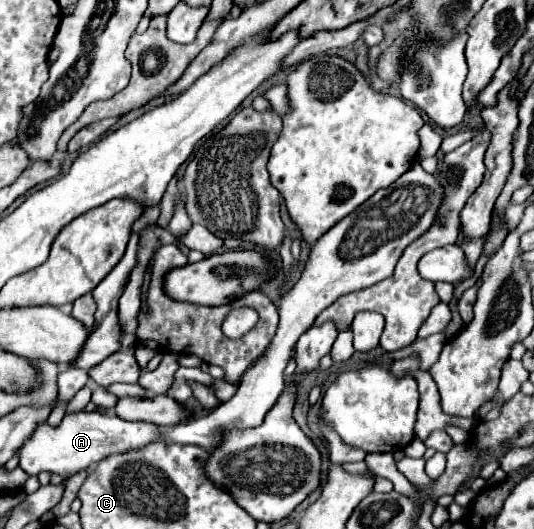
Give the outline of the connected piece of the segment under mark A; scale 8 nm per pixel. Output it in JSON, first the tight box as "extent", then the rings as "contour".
{"extent":[18,410,162,478],"contour":[[[84,410],[78,414],[64,416],[60,426],[54,428],[46,422],[40,424],[32,434],[32,438],[18,450],[18,456],[20,456],[20,468],[30,476],[36,476],[46,470],[70,478],[72,474],[78,474],[112,454],[138,450],[144,448],[146,444],[160,440],[162,440],[162,430],[150,422],[126,422],[110,412],[106,414],[100,410],[92,410],[92,412]]]}

